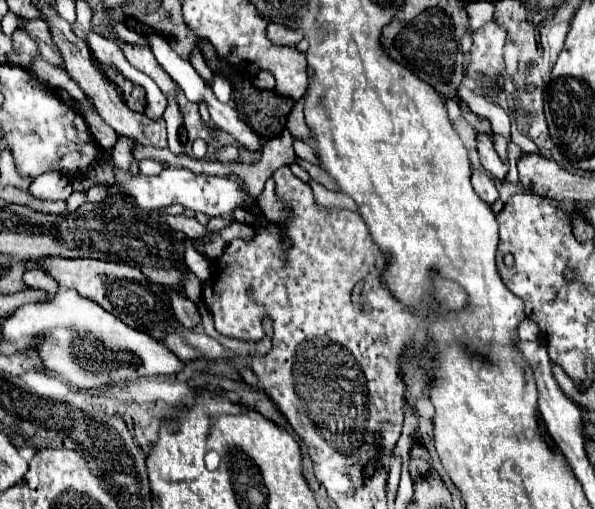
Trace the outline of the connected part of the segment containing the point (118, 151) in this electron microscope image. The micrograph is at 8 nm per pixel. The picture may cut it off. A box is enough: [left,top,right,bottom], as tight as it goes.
[112,137,140,173]

